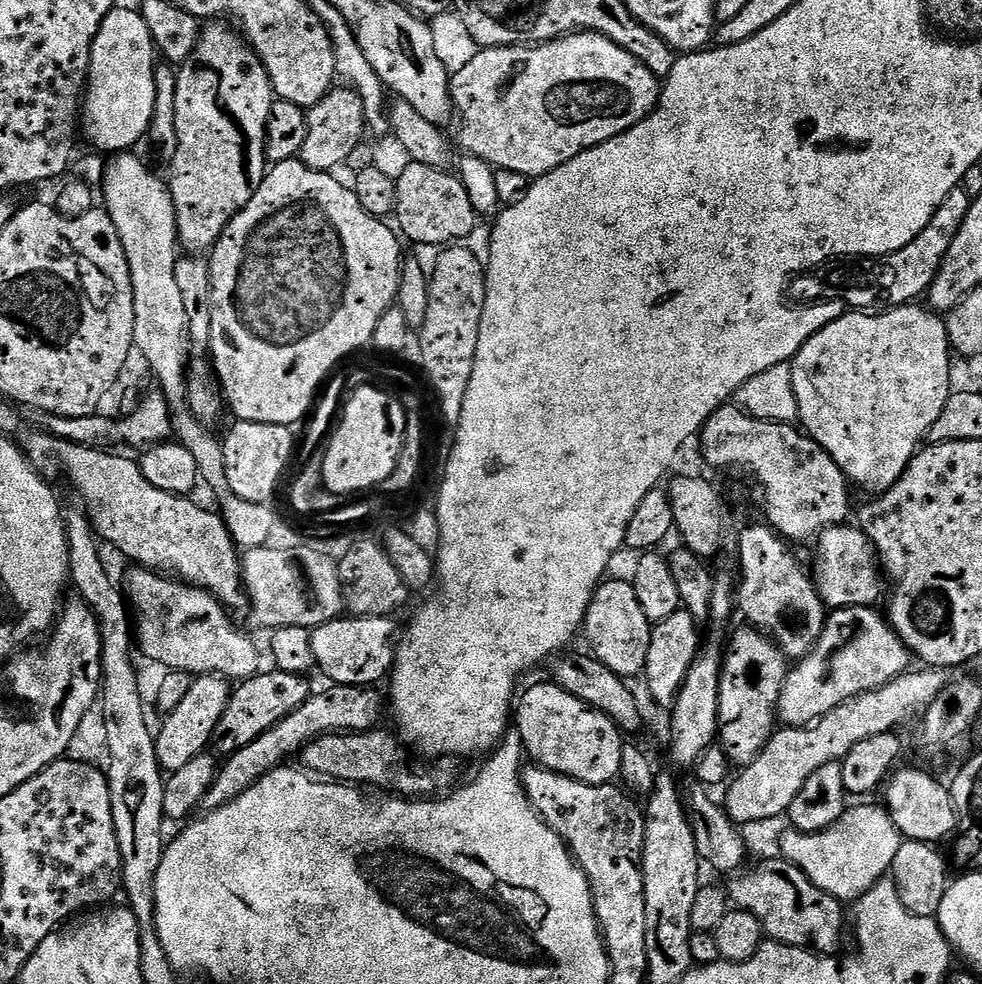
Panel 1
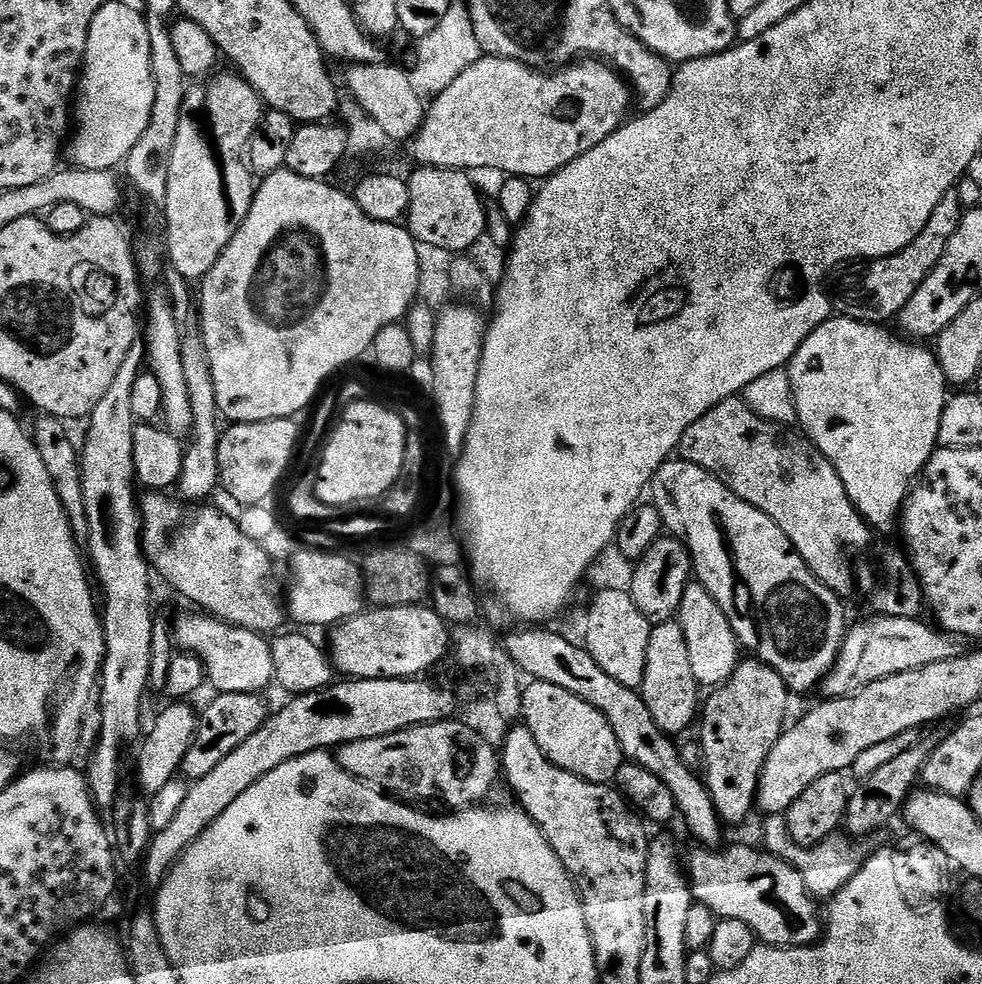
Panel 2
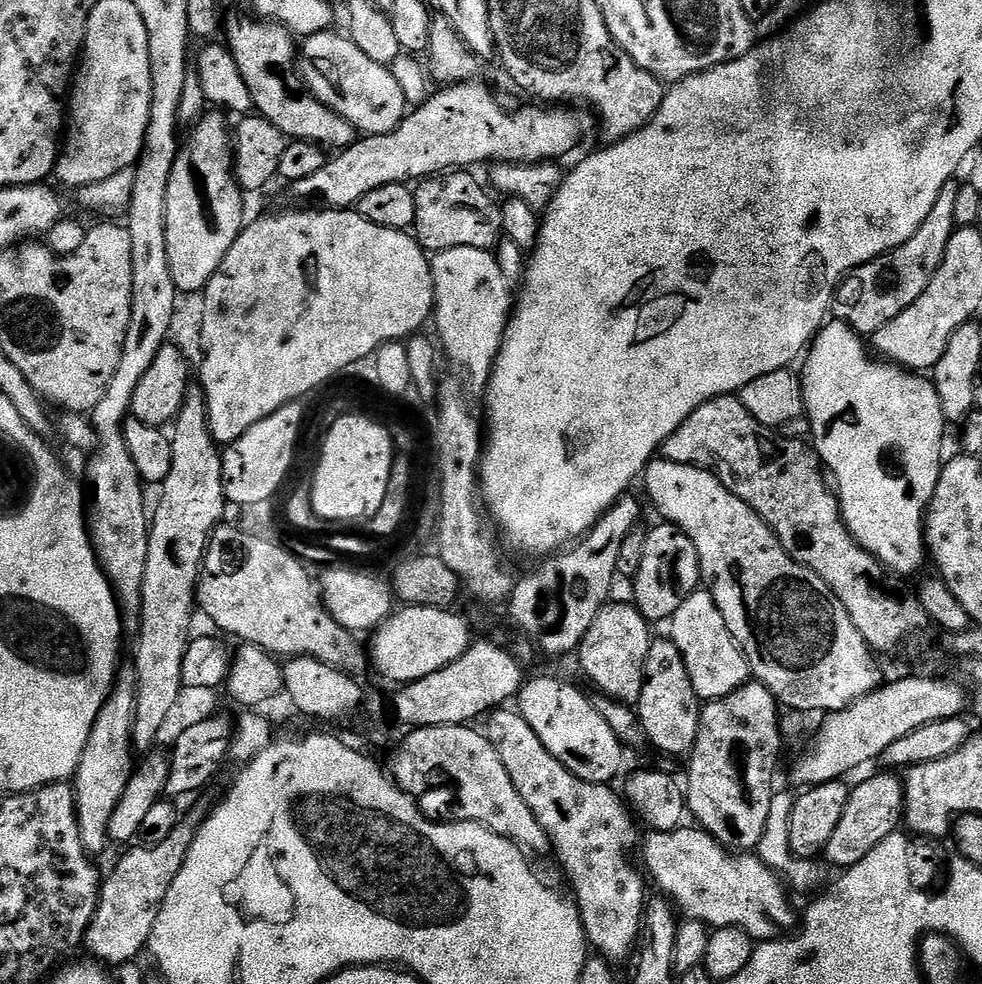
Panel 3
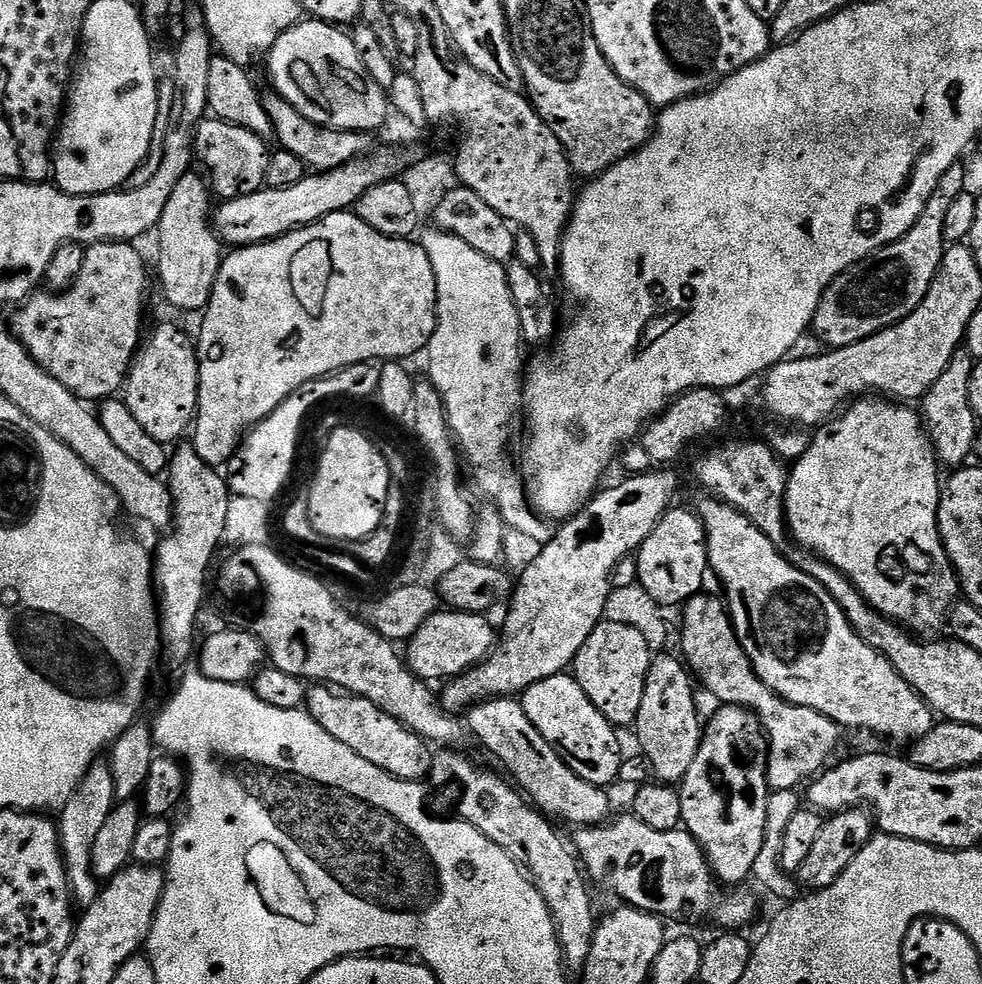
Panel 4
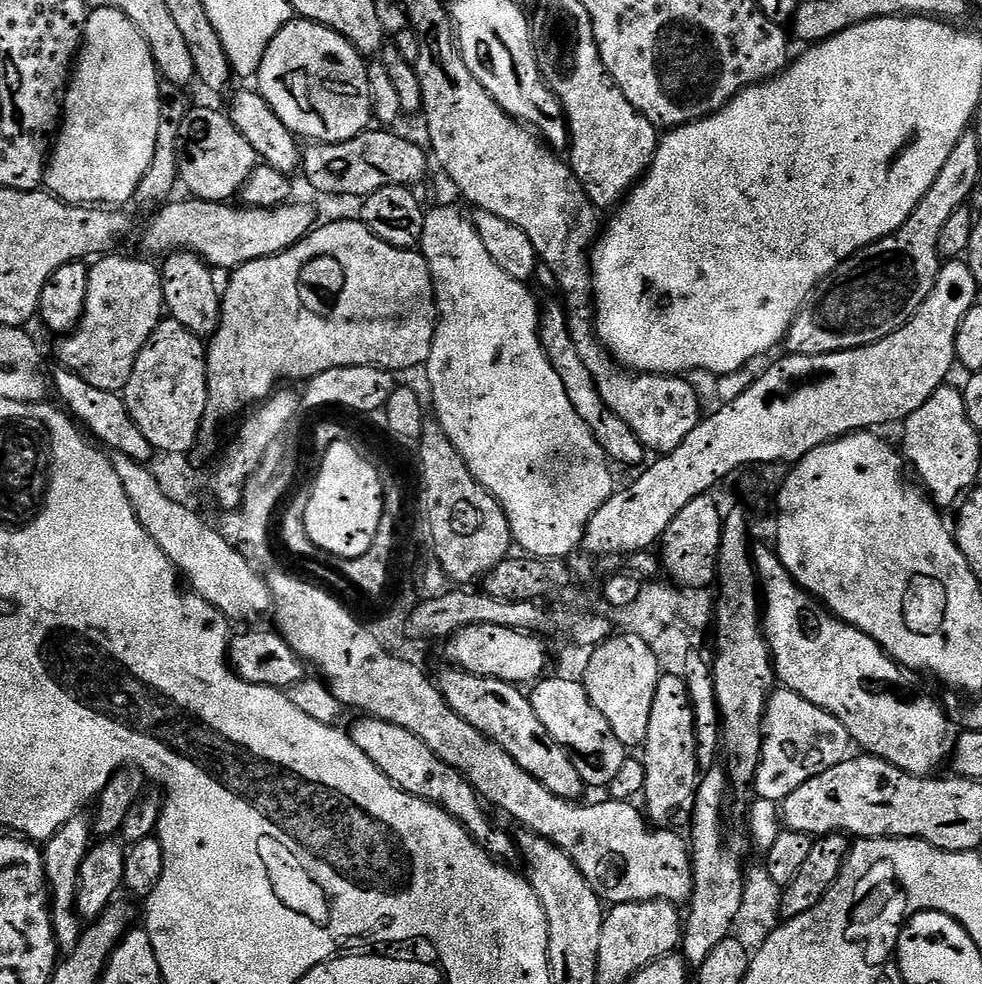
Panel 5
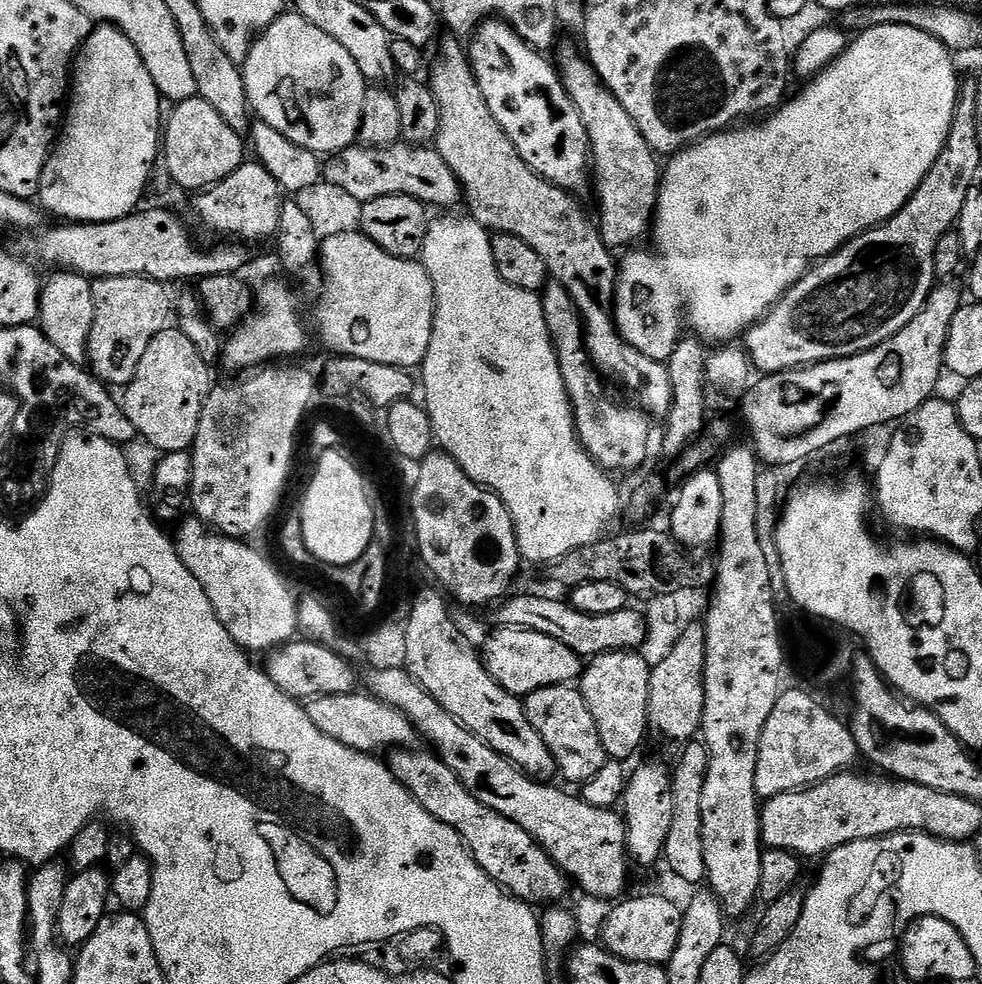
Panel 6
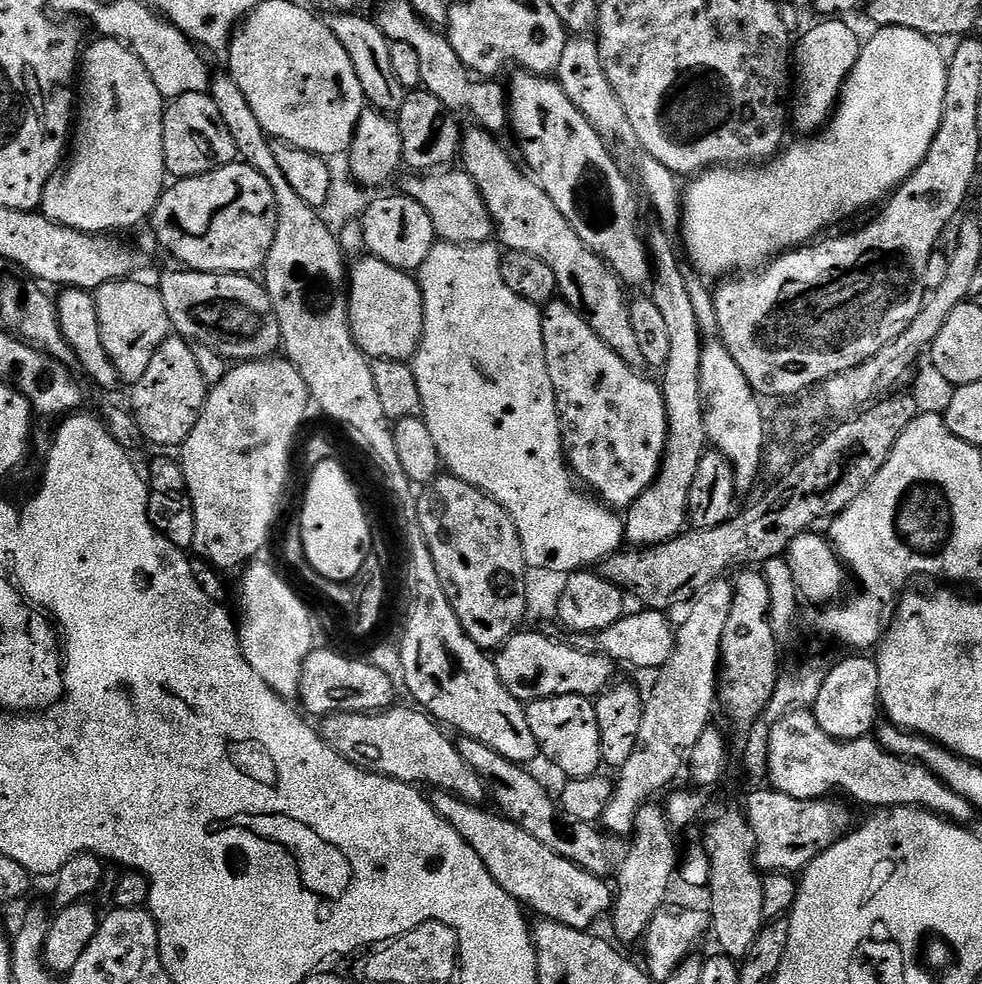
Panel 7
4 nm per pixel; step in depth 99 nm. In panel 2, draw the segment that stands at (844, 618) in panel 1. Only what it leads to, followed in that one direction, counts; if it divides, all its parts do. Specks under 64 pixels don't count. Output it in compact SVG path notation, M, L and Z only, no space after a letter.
M879 614L873 617L873 620L864 620L853 628L851 625L845 631L844 644L840 648L838 658L824 678L822 692L825 692L825 697L852 696L882 678L934 666L934 662L950 662L950 658L965 655L965 641L961 637L943 631L931 623L923 624L923 619L911 620Z

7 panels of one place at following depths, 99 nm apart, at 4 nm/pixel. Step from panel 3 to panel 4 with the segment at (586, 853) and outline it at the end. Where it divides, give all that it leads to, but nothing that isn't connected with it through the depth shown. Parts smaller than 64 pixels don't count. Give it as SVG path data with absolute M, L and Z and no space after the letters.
M489 698L475 705L467 713L466 727L473 737L477 736L484 743L486 751L493 752L504 763L503 771L545 816L571 826L599 826L609 819L608 796L604 793L607 791L601 785L586 782L586 778L578 778L578 774L566 766L556 748L550 746L550 742L538 734L534 722L526 718L526 710L519 699Z

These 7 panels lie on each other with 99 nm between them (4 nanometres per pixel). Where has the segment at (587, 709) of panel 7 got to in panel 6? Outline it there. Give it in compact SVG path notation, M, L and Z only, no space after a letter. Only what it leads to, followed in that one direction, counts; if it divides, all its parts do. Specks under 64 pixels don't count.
M559 684L553 688L539 688L523 697L522 703L530 726L538 730L542 742L546 742L550 754L556 759L559 775L580 786L602 770L606 757L598 738L598 726L575 687Z

